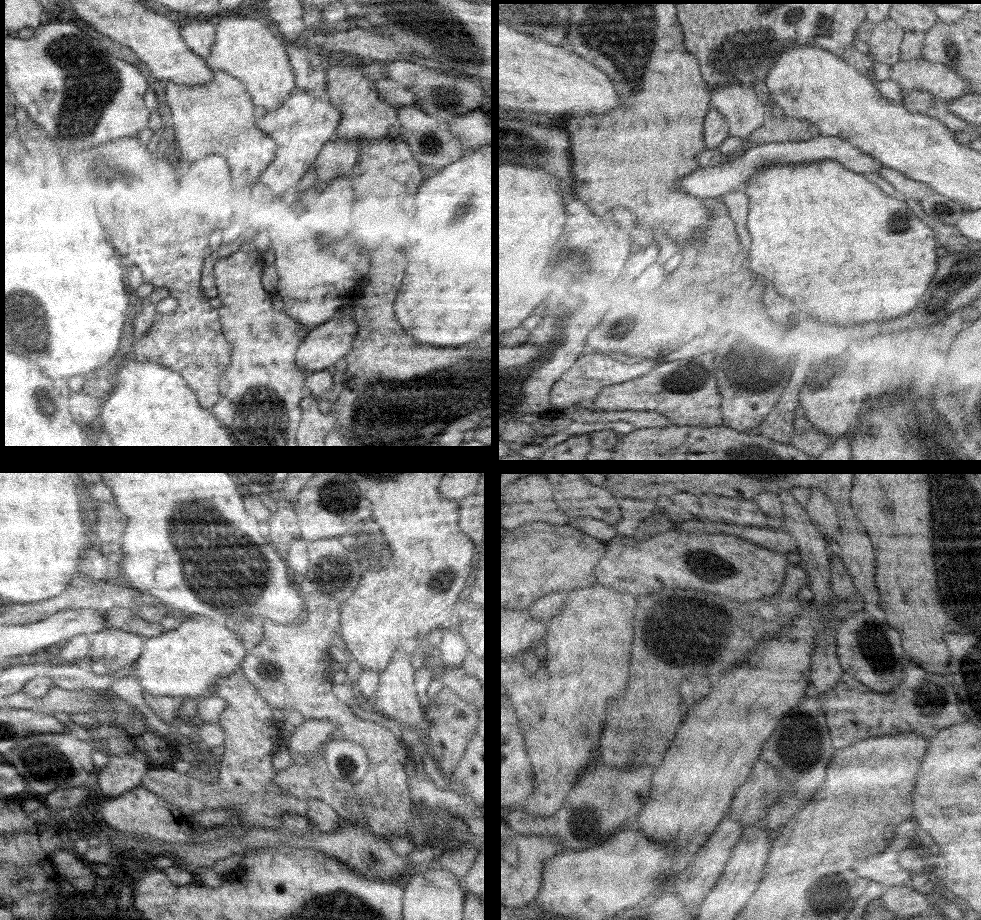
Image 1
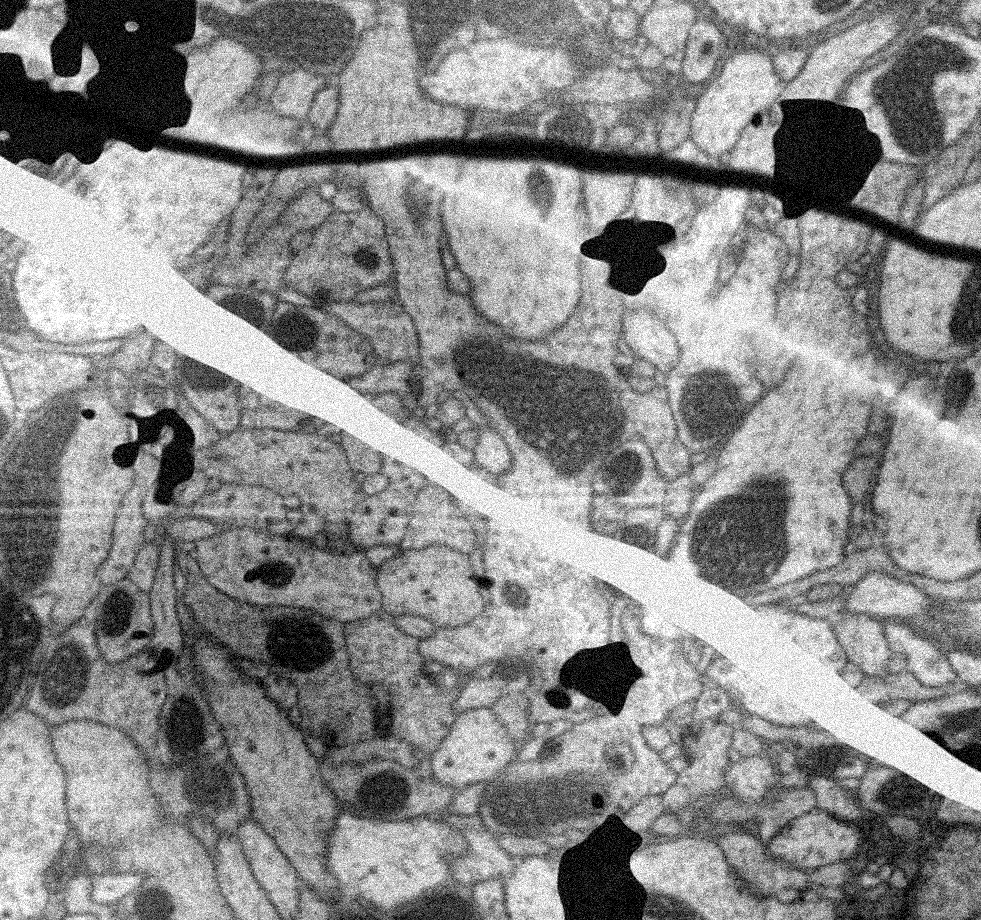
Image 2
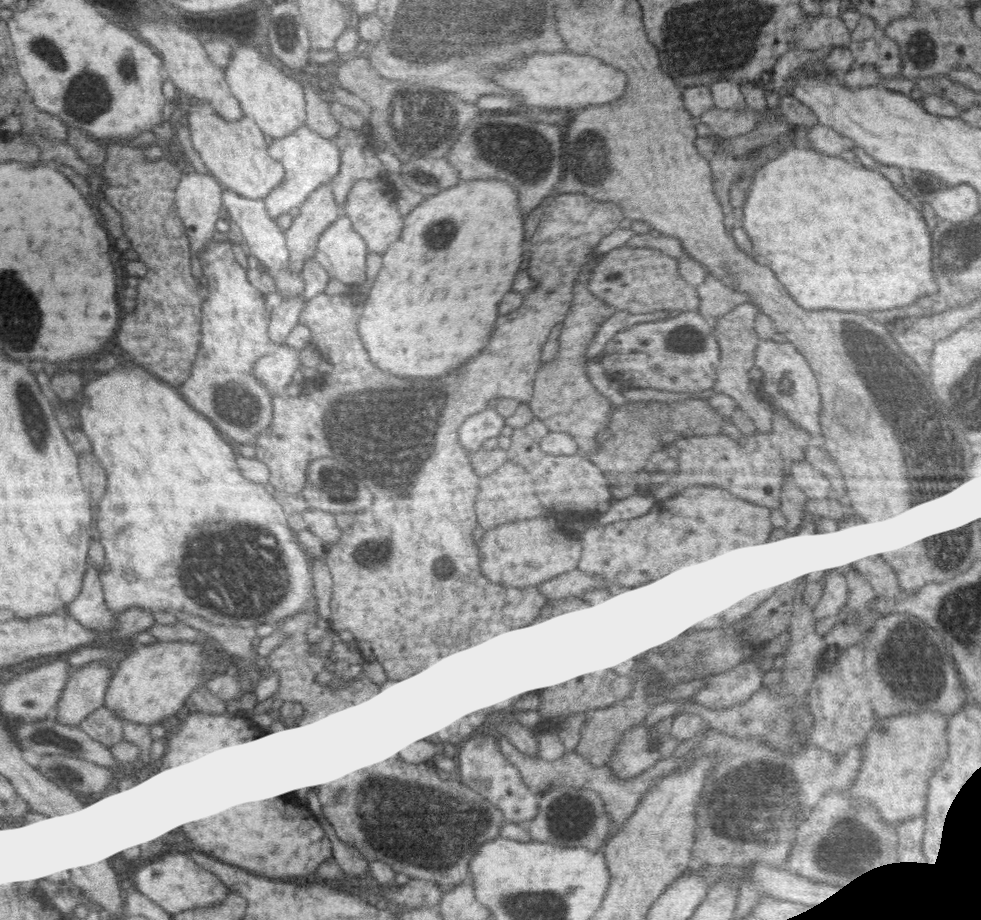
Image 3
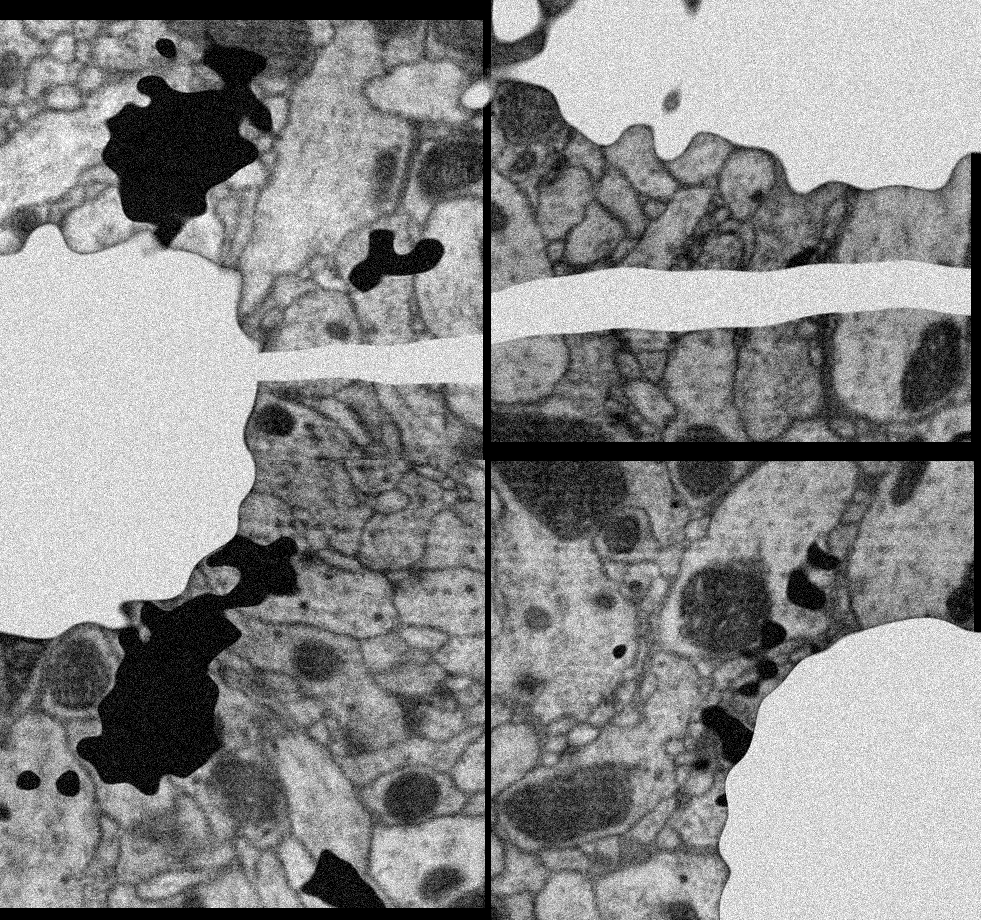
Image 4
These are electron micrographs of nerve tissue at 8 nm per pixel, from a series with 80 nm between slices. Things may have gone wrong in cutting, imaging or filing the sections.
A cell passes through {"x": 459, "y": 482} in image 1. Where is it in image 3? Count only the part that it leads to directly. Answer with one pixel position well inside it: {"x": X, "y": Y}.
{"x": 484, "y": 426}

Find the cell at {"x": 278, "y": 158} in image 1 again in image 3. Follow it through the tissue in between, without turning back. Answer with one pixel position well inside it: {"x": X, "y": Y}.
{"x": 310, "y": 162}

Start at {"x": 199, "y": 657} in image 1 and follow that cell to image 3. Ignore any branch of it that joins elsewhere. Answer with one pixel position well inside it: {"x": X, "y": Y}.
{"x": 153, "y": 687}

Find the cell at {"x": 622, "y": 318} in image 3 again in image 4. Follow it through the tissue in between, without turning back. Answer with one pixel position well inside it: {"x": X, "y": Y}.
{"x": 330, "y": 407}

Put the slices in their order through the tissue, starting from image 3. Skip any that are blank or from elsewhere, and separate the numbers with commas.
3, 4, 2, 1

